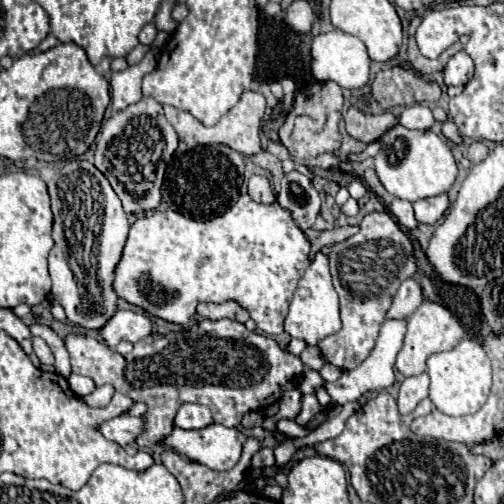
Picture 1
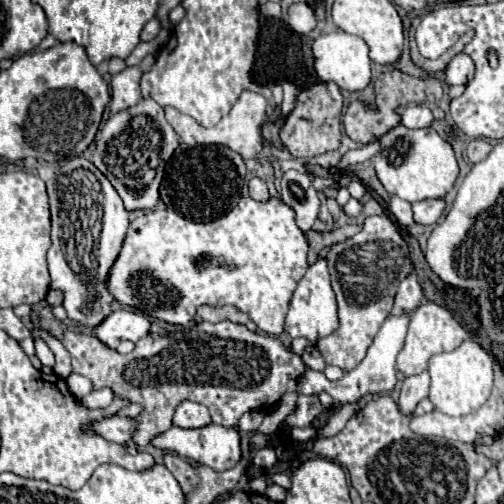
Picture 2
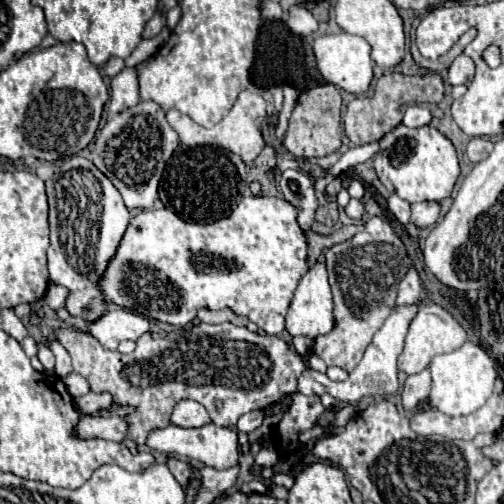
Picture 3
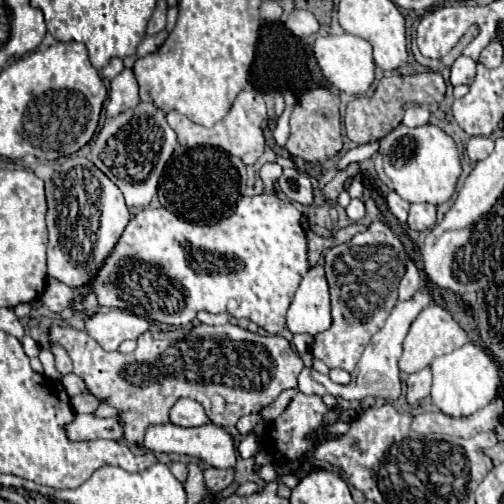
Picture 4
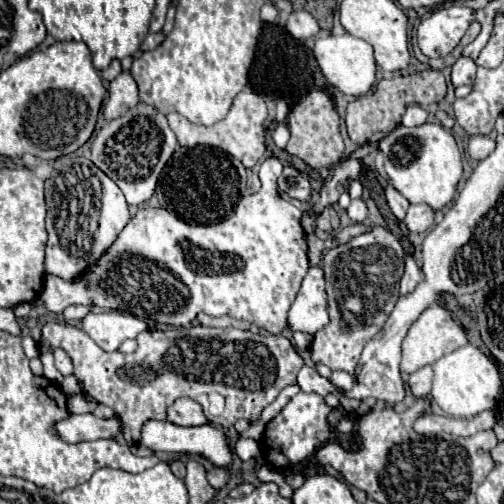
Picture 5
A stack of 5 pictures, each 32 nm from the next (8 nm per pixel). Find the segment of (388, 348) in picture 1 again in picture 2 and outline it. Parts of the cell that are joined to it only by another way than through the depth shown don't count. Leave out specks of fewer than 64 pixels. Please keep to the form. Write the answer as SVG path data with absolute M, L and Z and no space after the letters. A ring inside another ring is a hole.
M402 312L400 316L388 316L386 322L382 324L382 328L378 330L378 334L374 336L374 342L368 348L364 360L354 370L350 370L342 380L332 382L322 372L306 369L300 378L298 378L296 392L305 395L315 394L315 380L318 383L316 392L328 392L338 404L358 402L366 394L388 394L388 392L392 392L396 388L396 382L398 382L396 380L396 356L400 354L400 350L404 346L410 314L412 312ZM315 377L318 378L315 379Z

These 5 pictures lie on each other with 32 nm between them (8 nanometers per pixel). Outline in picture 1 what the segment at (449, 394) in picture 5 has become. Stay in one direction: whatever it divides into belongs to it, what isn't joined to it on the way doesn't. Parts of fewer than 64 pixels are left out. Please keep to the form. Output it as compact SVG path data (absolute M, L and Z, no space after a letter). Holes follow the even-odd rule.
M464 338L456 348L448 352L438 352L428 358L428 376L430 376L430 400L434 406L448 416L474 414L486 402L492 386L492 366L484 348Z

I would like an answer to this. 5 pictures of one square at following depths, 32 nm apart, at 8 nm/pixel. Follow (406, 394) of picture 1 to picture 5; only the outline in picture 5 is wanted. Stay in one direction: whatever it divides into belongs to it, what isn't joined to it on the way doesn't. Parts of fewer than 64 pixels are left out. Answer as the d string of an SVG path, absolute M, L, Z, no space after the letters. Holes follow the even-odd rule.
M424 366L418 372L410 374L408 386L410 386L410 392L414 398L428 396L430 388L432 388L432 366Z

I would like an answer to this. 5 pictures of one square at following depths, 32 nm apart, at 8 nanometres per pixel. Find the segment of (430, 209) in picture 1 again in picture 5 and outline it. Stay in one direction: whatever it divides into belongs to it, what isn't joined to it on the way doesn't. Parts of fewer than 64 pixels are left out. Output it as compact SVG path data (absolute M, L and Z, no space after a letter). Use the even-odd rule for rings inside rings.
M426 204L410 206L406 212L406 218L402 220L402 224L410 232L426 232L432 226L432 222L434 222L434 212Z

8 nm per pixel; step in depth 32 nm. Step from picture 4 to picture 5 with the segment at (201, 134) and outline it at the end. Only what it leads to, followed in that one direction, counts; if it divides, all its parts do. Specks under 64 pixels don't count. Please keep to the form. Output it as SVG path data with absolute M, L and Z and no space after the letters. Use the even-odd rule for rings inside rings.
M242 90L234 98L228 116L222 122L214 124L214 126L192 124L192 122L188 122L184 116L180 116L176 112L168 114L168 124L174 130L180 146L186 146L186 148L194 148L194 146L220 148L220 150L228 152L230 156L238 158L246 168L254 168L258 164L258 160L262 158L264 150L266 150L266 144L264 144L264 140L266 140L266 126L264 126L266 116L268 116L268 110L266 110L264 98L258 96L252 90Z

